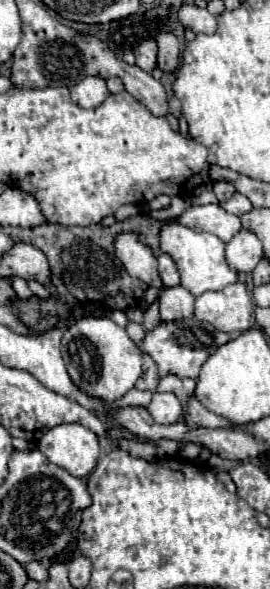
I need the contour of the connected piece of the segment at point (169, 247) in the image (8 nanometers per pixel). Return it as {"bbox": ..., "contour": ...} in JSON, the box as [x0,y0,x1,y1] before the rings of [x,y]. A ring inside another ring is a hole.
{"bbox":[160,221,238,295],"contour":[[[164,221],[160,229],[160,251],[168,253],[178,265],[180,284],[184,285],[192,295],[202,295],[206,291],[222,291],[230,283],[238,281],[238,271],[234,271],[226,263],[224,255],[226,243],[210,233],[198,233],[194,229],[182,227],[176,221]]]}

